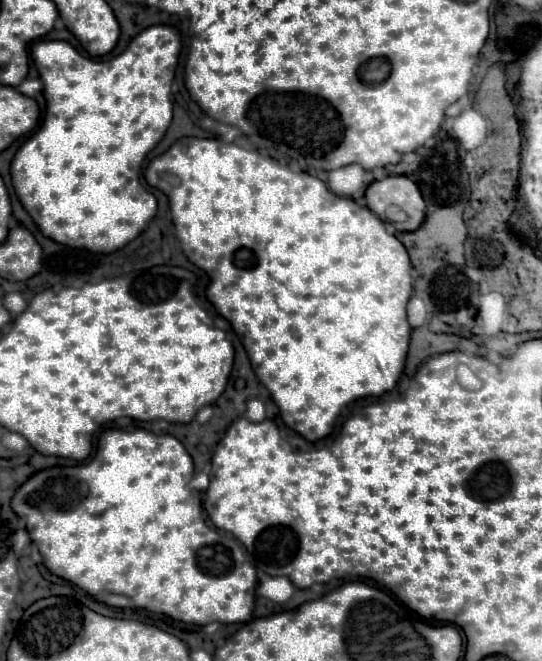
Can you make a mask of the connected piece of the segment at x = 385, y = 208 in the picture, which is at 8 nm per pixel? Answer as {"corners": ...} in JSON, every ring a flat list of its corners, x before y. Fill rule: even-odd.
{"corners":[[385,177,375,181,365,191,367,207,385,223,391,223,397,231,415,231,425,219,425,201,419,187,407,177],[389,205,397,205,407,215,403,221,395,221]]}

